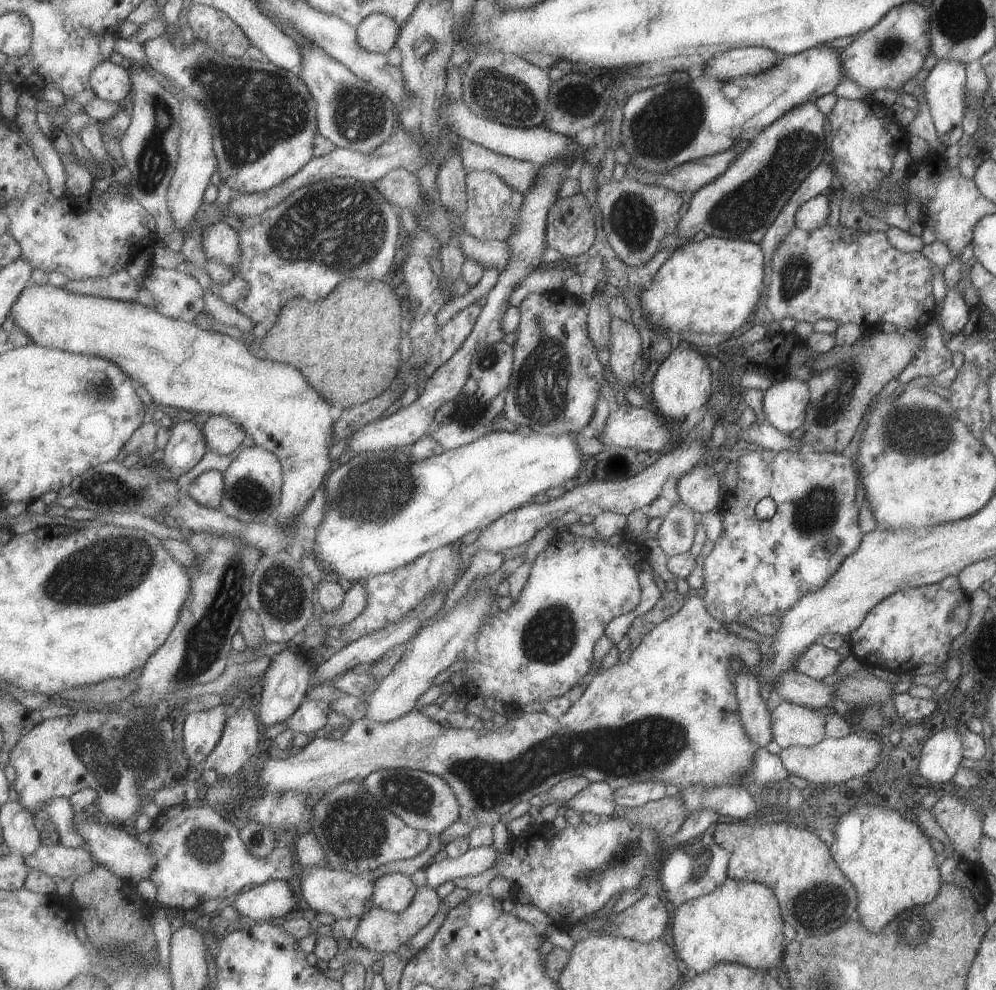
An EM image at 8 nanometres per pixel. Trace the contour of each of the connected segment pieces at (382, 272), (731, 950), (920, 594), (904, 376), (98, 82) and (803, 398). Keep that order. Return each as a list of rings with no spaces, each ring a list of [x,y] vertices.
[[[339,177],[304,186],[279,206],[256,217],[240,218],[240,221],[241,261],[232,268],[236,277],[244,278],[251,285],[251,290],[234,306],[256,323],[266,320],[278,323],[286,306],[296,298],[319,302],[324,296],[330,296],[338,284],[348,280],[348,262],[350,278],[384,280],[394,270],[398,260],[398,243],[402,242],[402,236],[405,239],[398,206],[374,183],[353,177]]]
[[[728,877],[727,880],[721,886],[718,886],[713,892],[707,893],[695,900],[684,902],[678,907],[673,907],[671,922],[672,931],[674,933],[674,944],[672,946],[675,948],[677,958],[684,961],[684,963],[688,966],[688,969],[692,968],[697,973],[707,972],[719,963],[739,963],[740,965],[745,965],[752,969],[772,970],[774,966],[778,966],[778,964],[780,964],[780,960],[783,960],[784,952],[782,950],[782,942],[784,942],[784,934],[782,932],[782,927],[784,922],[781,916],[781,909],[779,908],[779,901],[776,894],[774,894],[774,892],[764,884],[753,881],[742,881]]]
[[[957,576],[919,588],[898,590],[876,604],[855,632],[850,634],[851,653],[865,667],[879,667],[898,676],[923,664],[942,667],[951,656],[953,641],[970,620],[970,597]]]
[[[936,319],[926,325],[923,330],[926,331],[923,348],[899,375],[898,381],[901,387],[908,385],[919,376],[934,377],[953,366],[954,352],[950,351],[942,341],[942,330],[936,323]]]
[[[104,62],[94,70],[92,84],[97,96],[110,103],[123,104],[132,98],[133,76],[131,70],[114,62]]]
[[[790,378],[774,380],[764,394],[763,415],[773,428],[790,435],[804,425],[808,402],[809,389],[804,382]]]

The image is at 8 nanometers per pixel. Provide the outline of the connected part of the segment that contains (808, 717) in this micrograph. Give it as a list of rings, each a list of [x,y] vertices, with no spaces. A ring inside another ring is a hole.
[[[783,701],[770,719],[772,739],[781,749],[812,747],[827,738],[822,711]]]

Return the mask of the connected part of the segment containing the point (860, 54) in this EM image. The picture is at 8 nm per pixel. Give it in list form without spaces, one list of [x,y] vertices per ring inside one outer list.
[[[914,1],[892,8],[873,28],[862,32],[846,48],[837,50],[844,78],[861,88],[900,92],[904,85],[920,72],[931,52],[929,13]]]

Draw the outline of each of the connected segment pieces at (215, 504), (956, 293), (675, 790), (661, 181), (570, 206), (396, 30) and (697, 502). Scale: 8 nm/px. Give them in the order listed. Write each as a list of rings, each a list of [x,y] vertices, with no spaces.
[[[220,470],[204,472],[192,482],[190,495],[203,506],[212,509],[223,509],[226,495],[226,476]]]
[[[957,285],[956,288],[948,290],[946,299],[943,301],[944,308],[937,317],[944,329],[952,335],[964,331],[972,312],[972,308],[966,304],[960,289]]]
[[[645,781],[619,787],[615,790],[615,802],[618,808],[640,807],[649,801],[658,801],[665,797],[676,797],[681,792],[679,785],[659,781]]]
[[[729,149],[728,151],[707,158],[700,158],[682,164],[674,168],[669,174],[660,176],[640,173],[630,163],[628,164],[627,175],[639,179],[642,183],[659,185],[676,193],[681,194],[685,191],[696,193],[700,188],[722,176],[737,156],[736,149]]]
[[[586,194],[562,198],[556,202],[549,219],[548,241],[549,247],[558,250],[564,258],[572,256],[584,257],[590,246],[594,244],[596,226],[594,226],[594,214],[590,210],[589,200]]]
[[[383,13],[372,14],[358,27],[359,42],[370,53],[388,55],[399,44],[402,28],[393,17]]]
[[[704,463],[686,472],[677,482],[680,499],[693,513],[702,515],[720,506],[721,484],[718,467],[707,466]]]

